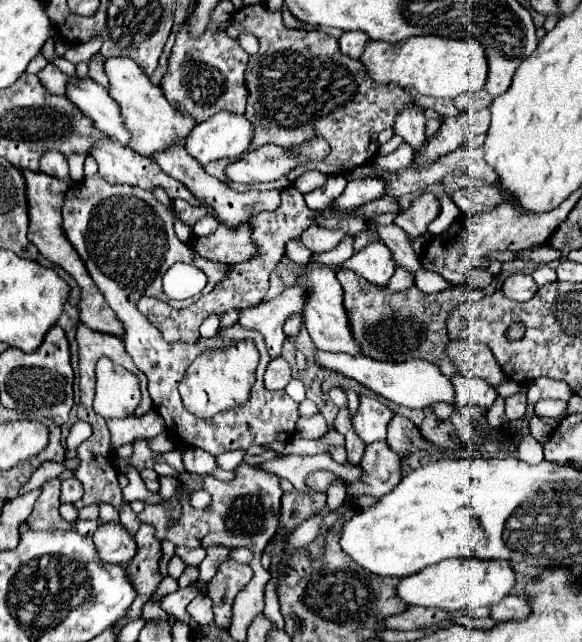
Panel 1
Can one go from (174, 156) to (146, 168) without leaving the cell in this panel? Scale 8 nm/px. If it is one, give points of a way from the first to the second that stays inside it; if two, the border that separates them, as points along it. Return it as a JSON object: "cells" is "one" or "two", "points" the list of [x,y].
{"cells":"two","points":[[151,157],[158,164],[158,167],[163,169],[165,174],[182,182],[195,196],[206,201],[210,205],[210,212]]}

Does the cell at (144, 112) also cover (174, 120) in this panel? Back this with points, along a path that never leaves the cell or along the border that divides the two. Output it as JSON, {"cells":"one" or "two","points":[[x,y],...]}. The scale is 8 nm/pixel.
{"cells":"one","points":[[159,114]]}

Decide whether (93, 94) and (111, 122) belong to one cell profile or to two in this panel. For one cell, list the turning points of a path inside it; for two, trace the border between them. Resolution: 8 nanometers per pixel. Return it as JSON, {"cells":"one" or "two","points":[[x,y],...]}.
{"cells":"one","points":[[111,121]]}

